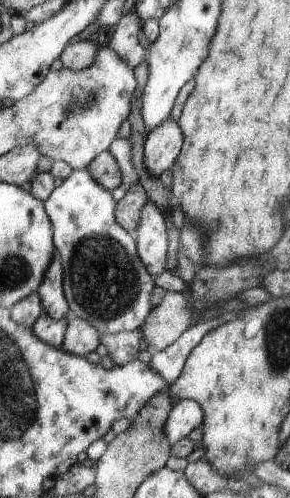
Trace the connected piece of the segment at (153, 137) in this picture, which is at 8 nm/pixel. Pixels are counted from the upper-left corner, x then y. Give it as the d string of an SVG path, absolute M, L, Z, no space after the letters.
M170 115L169 120L152 129L144 145L146 169L160 177L164 171L173 169L178 157L181 156L185 134L179 120Z

